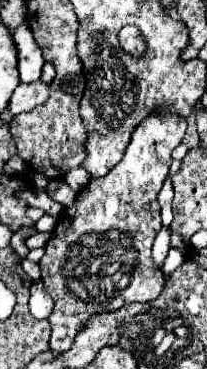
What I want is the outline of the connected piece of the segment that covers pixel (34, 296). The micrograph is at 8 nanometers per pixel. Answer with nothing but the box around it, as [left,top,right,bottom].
[29,280,51,318]

